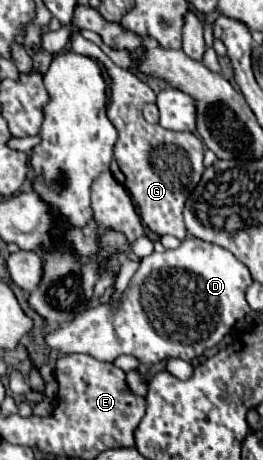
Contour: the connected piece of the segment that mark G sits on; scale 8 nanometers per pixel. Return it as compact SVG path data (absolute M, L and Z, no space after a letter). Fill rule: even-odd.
M73 36L73 50L77 54L87 54L93 56L97 60L101 60L101 64L105 66L109 78L111 78L111 92L109 92L109 104L107 104L107 118L111 120L111 124L117 128L119 132L119 140L115 146L115 156L111 162L111 172L115 176L117 182L121 182L135 206L137 212L141 216L141 222L145 226L149 226L151 232L163 236L163 234L171 234L179 240L183 240L187 236L185 224L183 224L183 204L187 200L187 196L195 190L197 182L201 180L203 174L203 150L205 146L201 144L203 140L193 134L193 132L173 132L167 130L159 124L149 124L143 118L143 106L151 100L157 98L157 94L145 84L141 82L133 72L127 72L119 66L115 66L105 54L103 50L85 40L83 36ZM161 146L161 160L163 164L159 164L159 168L153 162L153 152ZM173 146L177 148L177 158L171 160L173 156L169 156L169 150L173 152Z

